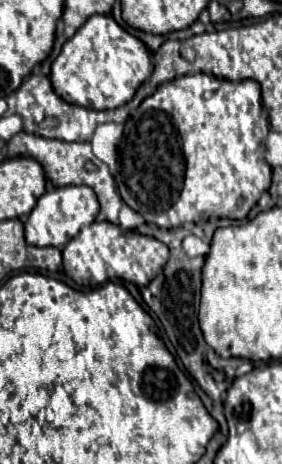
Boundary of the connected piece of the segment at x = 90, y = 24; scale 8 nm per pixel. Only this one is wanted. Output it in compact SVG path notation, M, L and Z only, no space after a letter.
M91 16L73 38L63 44L61 54L51 66L51 84L59 98L91 110L125 106L139 86L151 76L153 62L147 46L125 32L111 16Z

